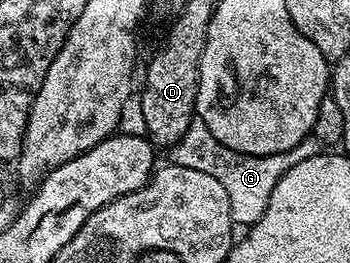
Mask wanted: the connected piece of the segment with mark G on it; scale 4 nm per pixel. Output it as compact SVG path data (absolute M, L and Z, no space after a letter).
M195 120L168 151L168 161L175 166L195 168L199 172L207 172L207 176L215 176L215 180L219 180L219 184L223 184L223 188L227 191L227 200L231 200L233 221L250 227L263 216L267 200L271 200L271 192L275 192L275 184L279 184L281 177L291 168L295 168L299 160L307 160L318 152L319 143L312 136L304 138L302 142L295 144L295 148L282 154L255 156L235 152L227 148L227 144L219 144L219 140L211 136L211 128L207 128L207 124Z

